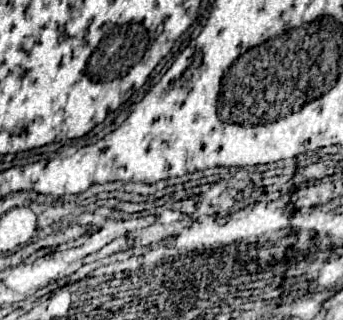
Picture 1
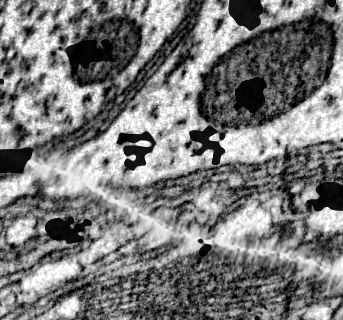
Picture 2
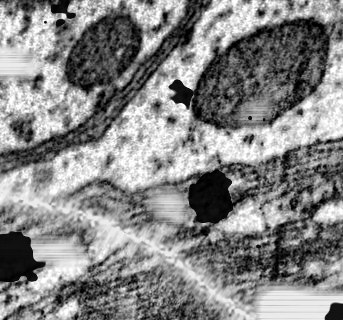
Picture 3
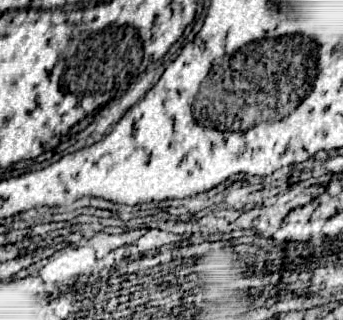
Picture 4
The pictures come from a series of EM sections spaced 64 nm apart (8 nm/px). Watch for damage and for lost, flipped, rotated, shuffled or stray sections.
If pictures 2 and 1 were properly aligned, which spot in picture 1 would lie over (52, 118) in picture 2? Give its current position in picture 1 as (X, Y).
(60, 121)

